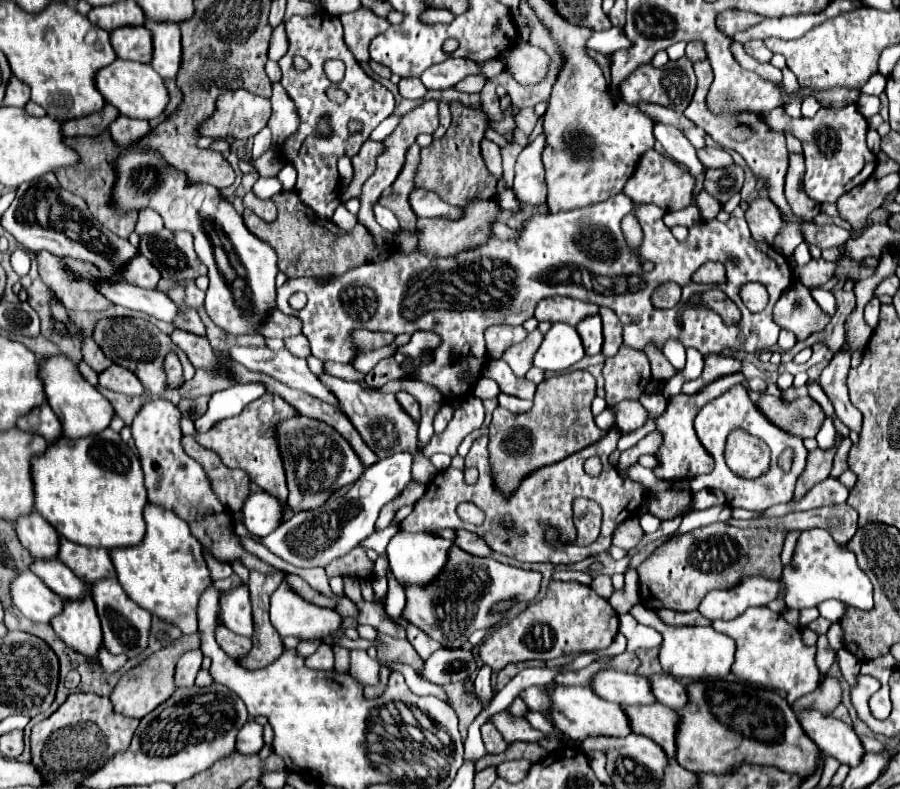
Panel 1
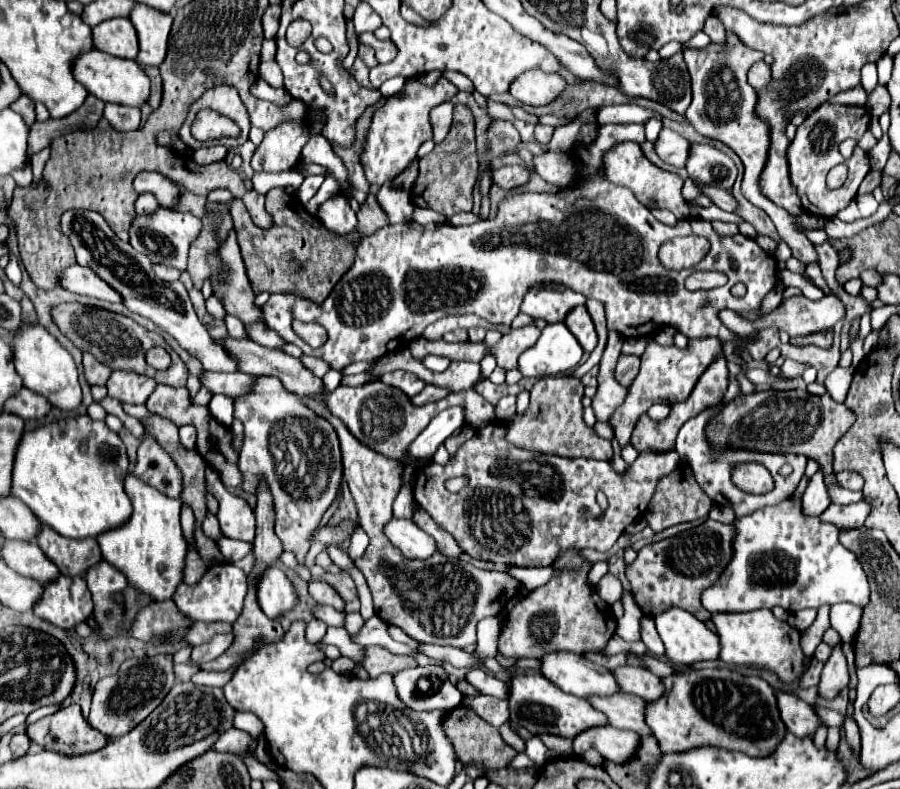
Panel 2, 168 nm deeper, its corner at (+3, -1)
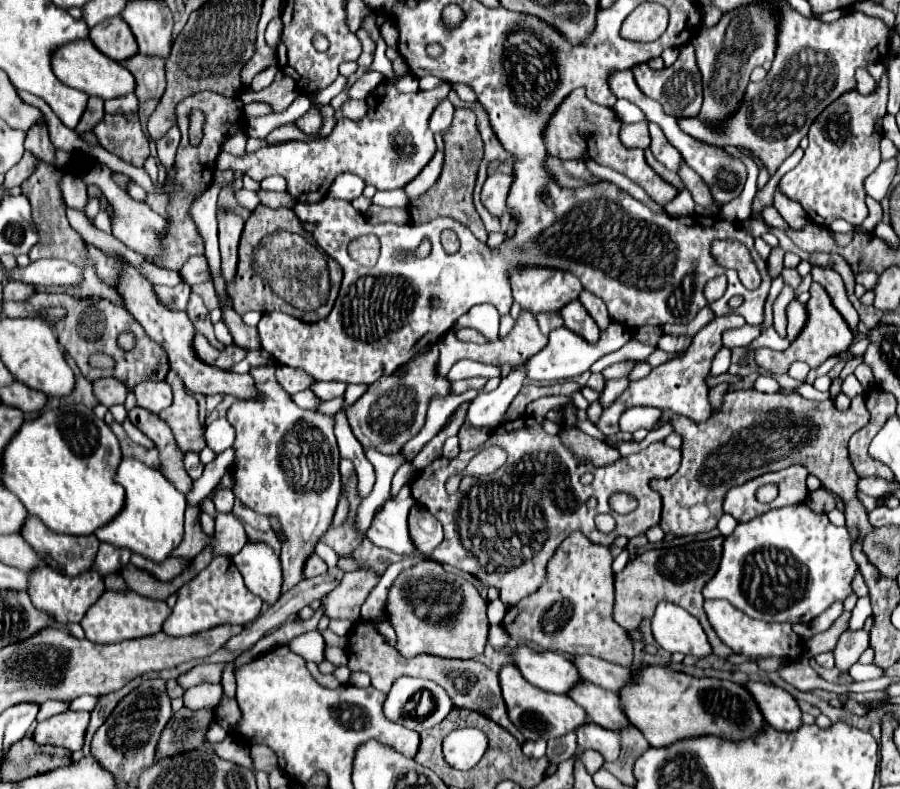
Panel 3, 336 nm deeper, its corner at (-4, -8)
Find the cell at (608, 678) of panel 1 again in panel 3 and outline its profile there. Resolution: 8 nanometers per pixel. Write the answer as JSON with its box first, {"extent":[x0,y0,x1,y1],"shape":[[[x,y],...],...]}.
{"extent":[514,645,584,695],"shape":[[[520,645],[514,651],[516,667],[524,675],[524,679],[536,685],[538,689],[568,695],[576,685],[584,681],[574,661],[568,659],[566,655],[552,651],[544,653],[538,651],[540,649],[532,649],[528,645]]]}

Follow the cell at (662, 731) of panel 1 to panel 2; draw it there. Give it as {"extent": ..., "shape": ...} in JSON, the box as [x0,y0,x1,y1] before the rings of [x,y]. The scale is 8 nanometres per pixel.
{"extent":[587,692,651,736],"shape":[[[617,692],[611,696],[593,696],[587,698],[587,702],[603,712],[613,728],[621,730],[633,730],[639,736],[649,736],[651,730],[645,726],[645,700],[637,698],[635,694]]]}

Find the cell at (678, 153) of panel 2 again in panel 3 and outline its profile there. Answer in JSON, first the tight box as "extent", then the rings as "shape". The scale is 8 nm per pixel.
{"extent":[650,123,684,173],"shape":[[[650,123],[650,137],[652,137],[650,149],[652,149],[654,157],[656,157],[666,169],[678,173],[680,165],[684,163],[684,161],[682,161],[682,155],[674,149],[674,145],[668,145],[668,139],[666,139],[664,131],[662,131],[656,123]]]}

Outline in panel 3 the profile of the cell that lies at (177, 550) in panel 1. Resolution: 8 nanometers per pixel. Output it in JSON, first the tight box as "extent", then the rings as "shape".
{"extent":[94,459,186,563],"shape":[[[122,459],[116,481],[126,489],[126,505],[114,521],[100,527],[94,535],[102,543],[110,543],[118,549],[128,549],[134,555],[142,555],[154,563],[162,563],[180,545],[184,535],[184,511],[186,497],[166,477],[138,459]]]}

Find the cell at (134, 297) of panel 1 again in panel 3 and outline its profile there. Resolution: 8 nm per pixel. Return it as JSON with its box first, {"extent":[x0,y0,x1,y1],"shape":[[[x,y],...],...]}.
{"extent":[12,259,82,287],"shape":[[[40,259],[28,267],[16,267],[12,277],[30,285],[60,285],[60,287],[78,287],[82,283],[82,269],[60,259]]]}

